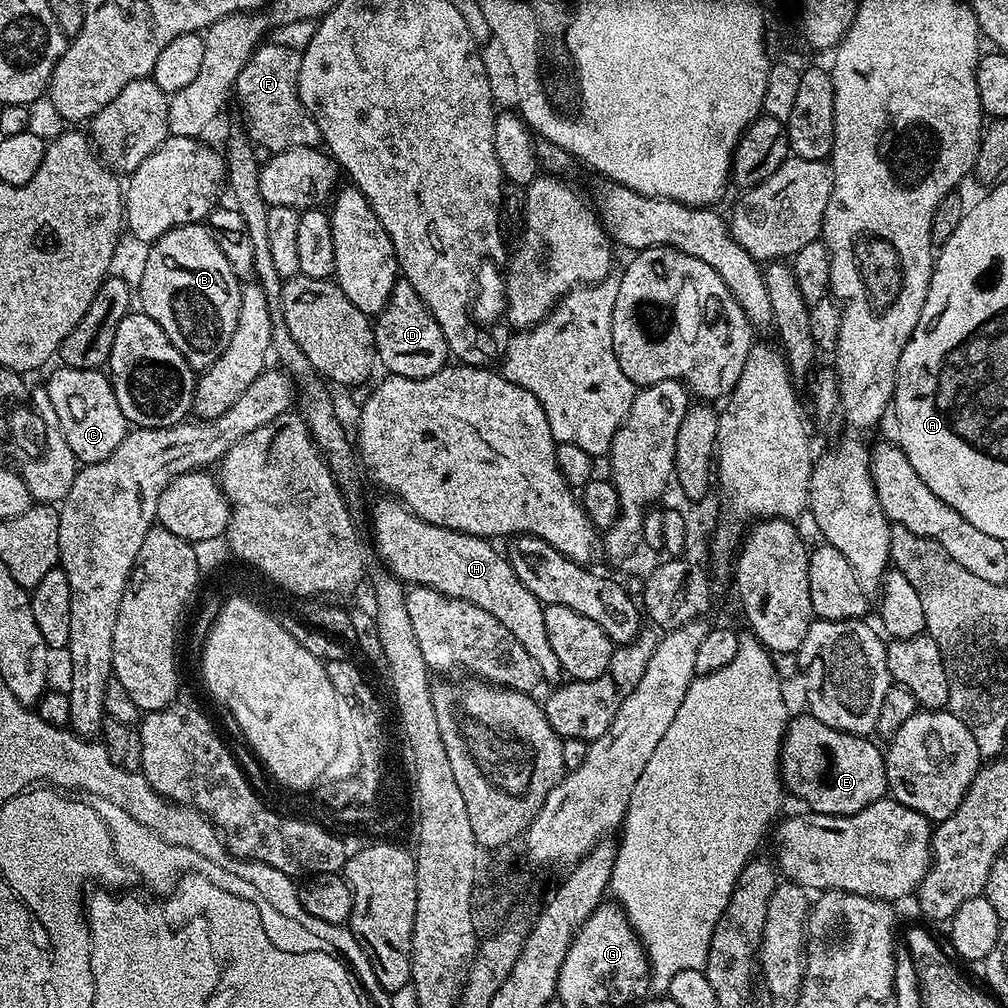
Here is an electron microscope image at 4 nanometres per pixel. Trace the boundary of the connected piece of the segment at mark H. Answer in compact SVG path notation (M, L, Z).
M383 499L372 508L372 532L376 535L379 563L405 585L433 588L494 614L494 618L526 646L526 654L534 658L534 666L538 666L541 677L545 681L559 681L562 669L558 654L554 654L550 637L546 635L545 605L518 582L507 555L501 549L499 552L491 539L434 526L413 516L399 500Z

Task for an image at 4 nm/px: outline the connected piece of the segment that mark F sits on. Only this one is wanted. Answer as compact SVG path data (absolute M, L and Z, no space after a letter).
M264 42L252 53L238 74L234 100L240 103L246 135L253 145L275 154L291 148L320 148L320 131L298 94L300 52L290 46Z

